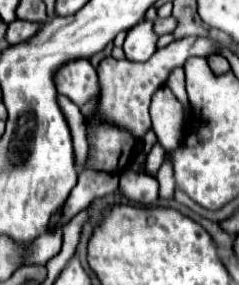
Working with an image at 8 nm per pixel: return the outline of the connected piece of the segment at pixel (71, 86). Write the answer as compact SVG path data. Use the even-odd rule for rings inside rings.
M72 61L58 71L58 93L66 95L78 107L84 107L88 101L100 95L98 75L90 61Z

